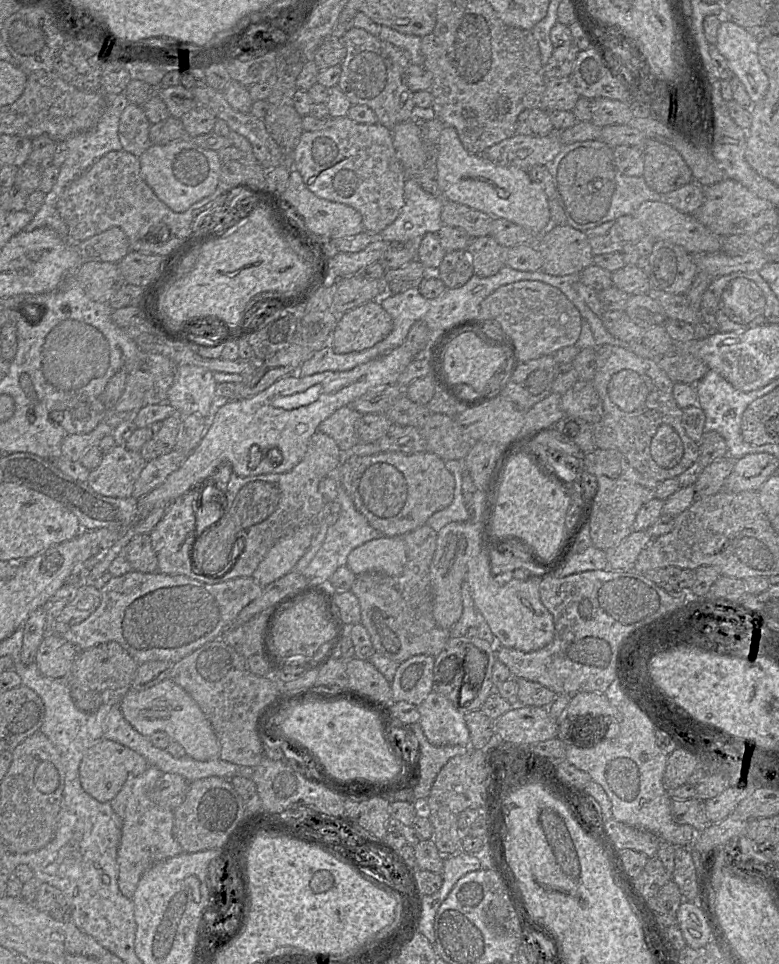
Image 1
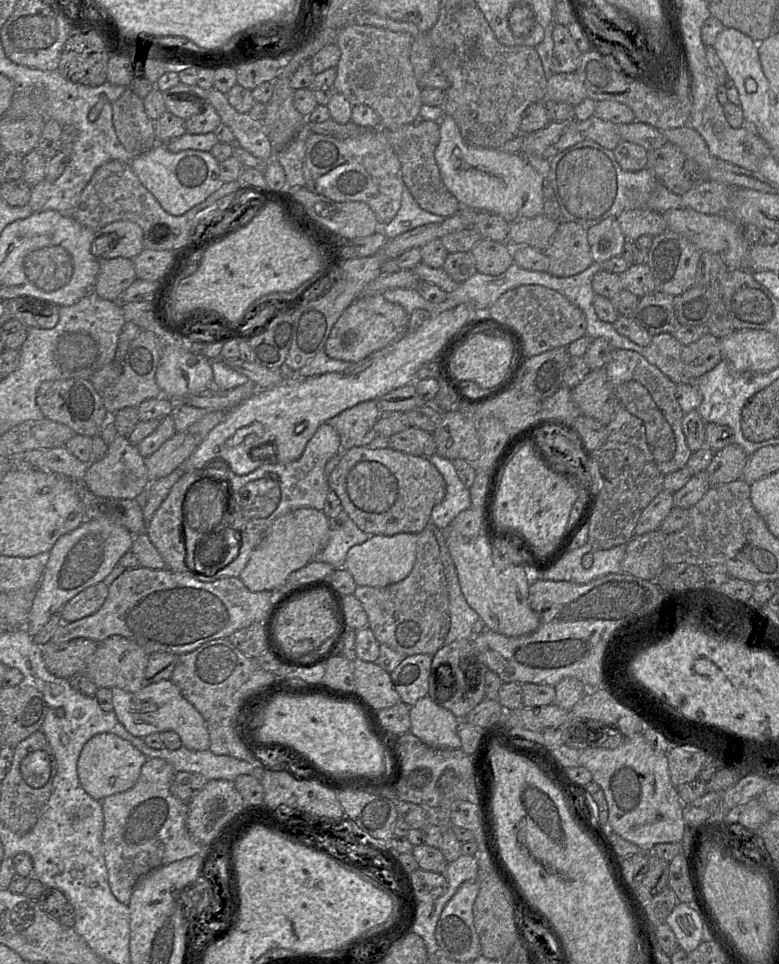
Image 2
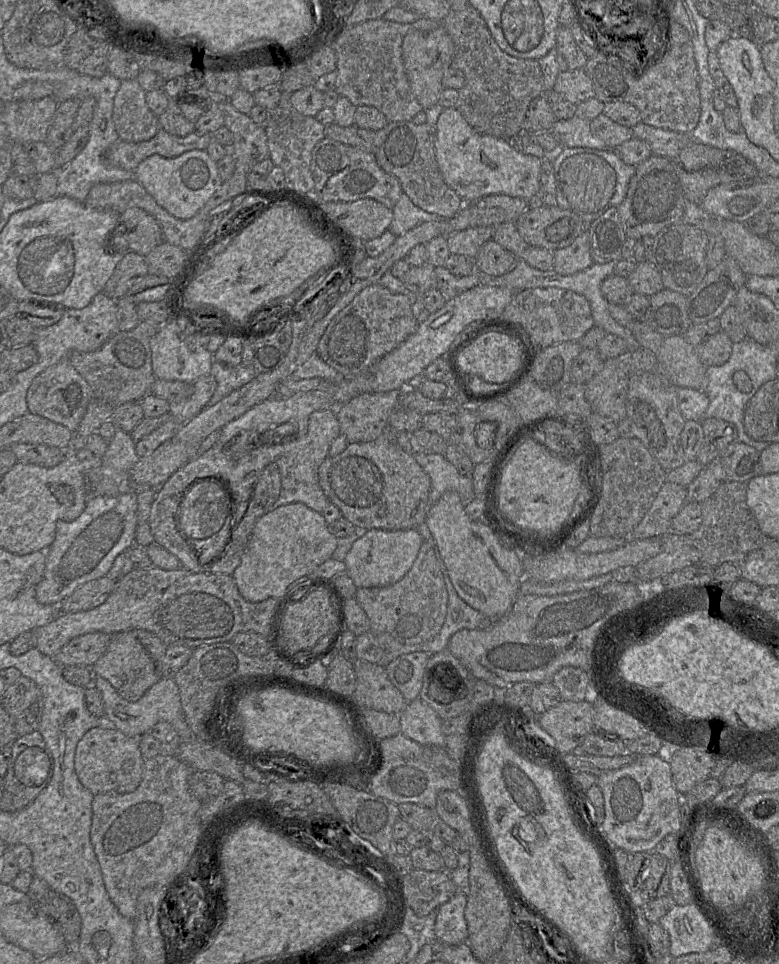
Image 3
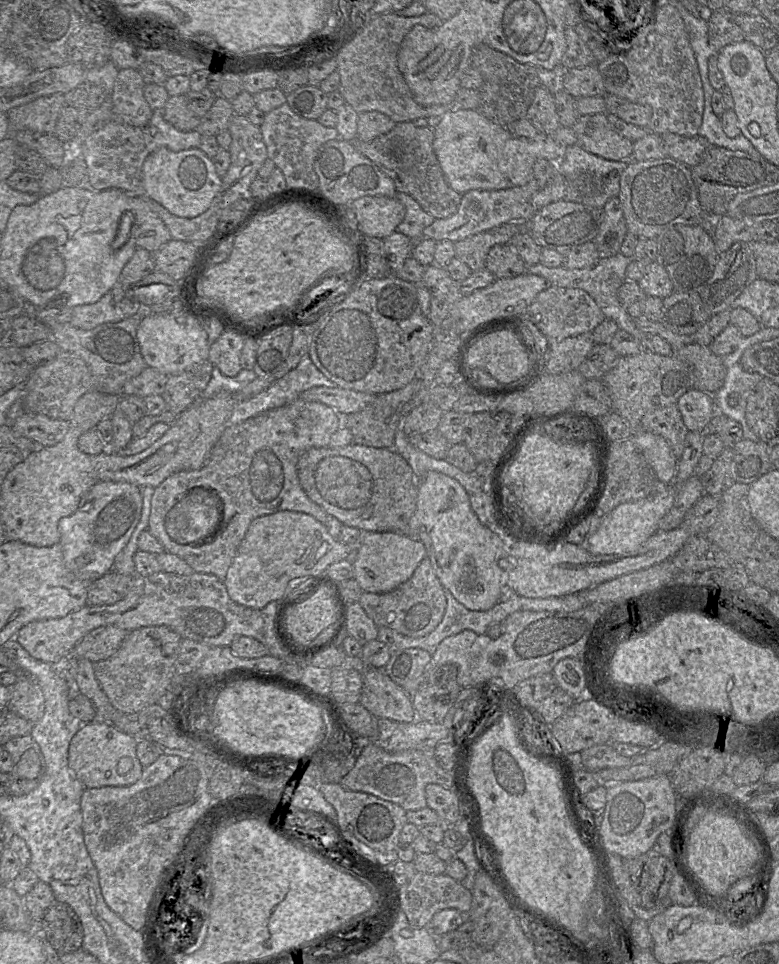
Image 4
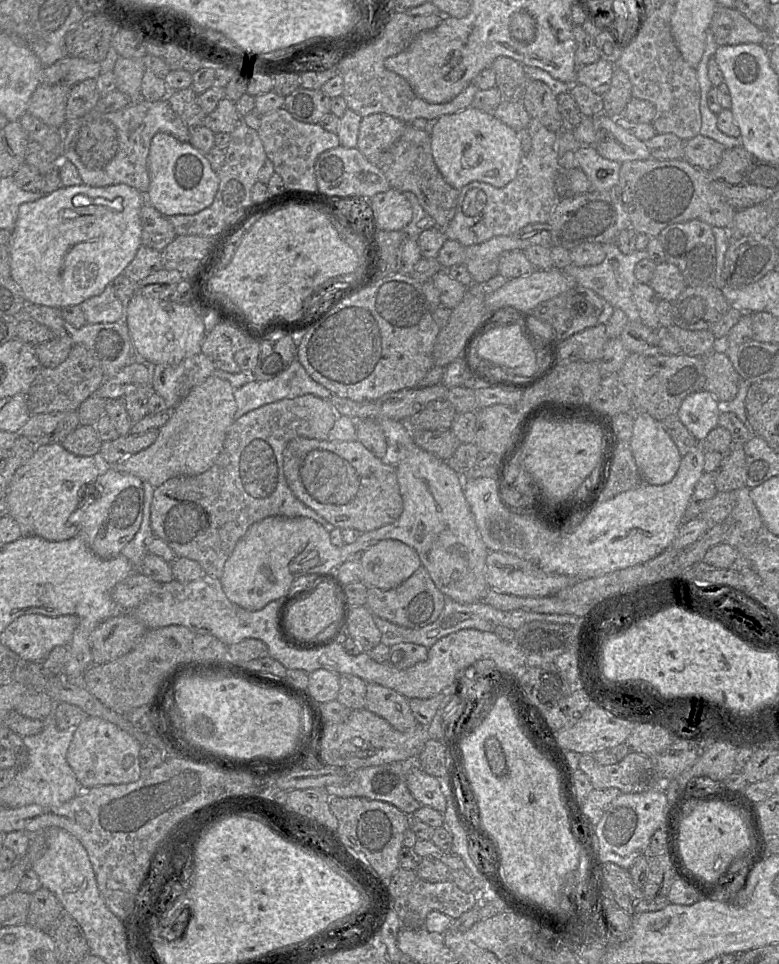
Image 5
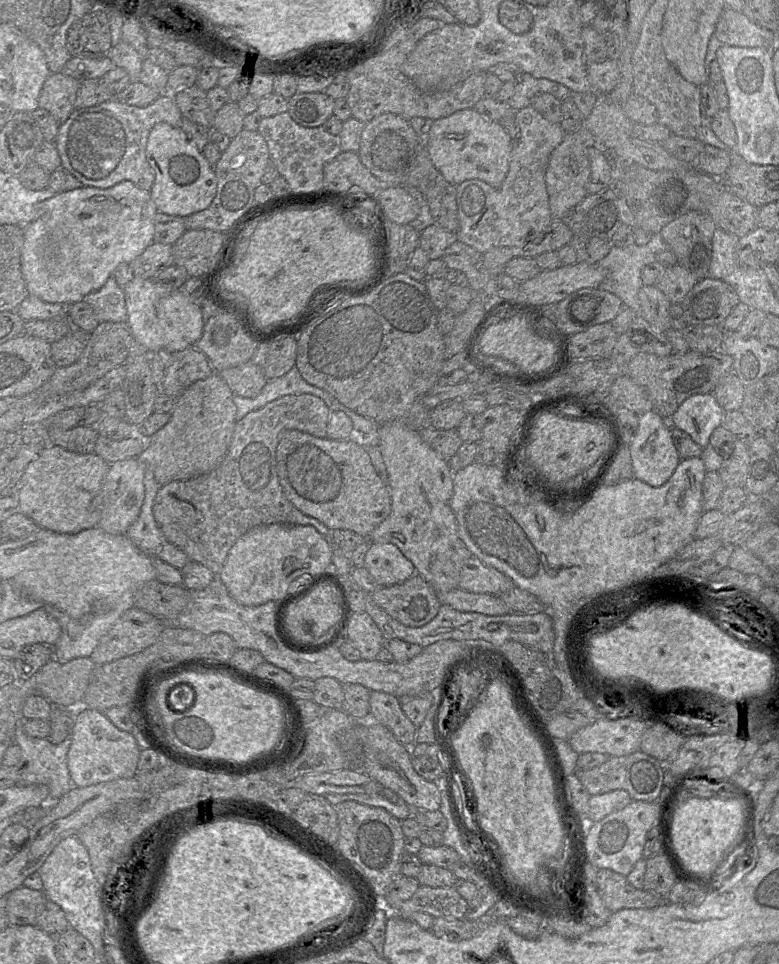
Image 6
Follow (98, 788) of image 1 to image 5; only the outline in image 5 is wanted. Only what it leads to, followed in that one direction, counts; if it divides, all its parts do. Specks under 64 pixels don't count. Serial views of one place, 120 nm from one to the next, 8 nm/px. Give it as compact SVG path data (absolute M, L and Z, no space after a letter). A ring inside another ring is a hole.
M88 716L75 729L67 751L67 762L74 771L82 789L91 789L103 785L119 785L136 782L143 775L139 761L141 744L117 725L102 718ZM125 756L134 758L129 769L122 767Z

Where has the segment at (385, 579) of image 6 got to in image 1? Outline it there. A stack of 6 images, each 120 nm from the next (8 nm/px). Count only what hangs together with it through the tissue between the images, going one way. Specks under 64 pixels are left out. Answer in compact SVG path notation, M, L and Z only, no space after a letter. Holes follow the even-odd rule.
M402 537L372 539L353 549L347 566L357 576L364 573L400 575L407 562L406 546Z

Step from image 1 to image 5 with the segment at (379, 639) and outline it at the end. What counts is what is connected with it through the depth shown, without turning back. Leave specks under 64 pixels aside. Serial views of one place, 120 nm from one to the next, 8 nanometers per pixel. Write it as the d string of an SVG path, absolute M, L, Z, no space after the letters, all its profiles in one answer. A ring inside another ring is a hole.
M420 566L399 586L382 590L368 588L366 606L373 615L377 615L394 624L407 628L421 628L433 623L441 614L446 596L436 587L427 569Z

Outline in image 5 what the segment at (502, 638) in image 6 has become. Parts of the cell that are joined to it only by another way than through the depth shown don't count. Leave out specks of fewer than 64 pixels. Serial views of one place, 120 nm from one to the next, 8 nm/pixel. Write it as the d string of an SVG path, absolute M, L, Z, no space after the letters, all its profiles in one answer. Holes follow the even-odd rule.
M445 598L444 608L439 617L431 624L421 628L407 628L394 624L377 615L373 615L373 620L381 632L381 643L391 647L398 643L415 643L430 648L442 637L457 632L462 629L476 629L484 632L494 632L498 626L508 627L514 631L524 624L532 621L541 621L555 624L575 624L580 623L581 617L571 614L545 614L534 613L523 610L502 611L484 602L459 603L451 598Z

